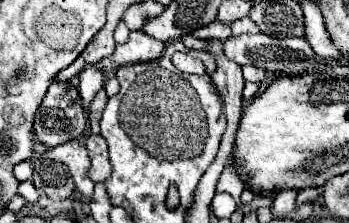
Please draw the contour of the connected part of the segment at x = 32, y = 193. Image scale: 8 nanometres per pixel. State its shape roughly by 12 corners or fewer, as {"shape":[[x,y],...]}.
{"shape":[[32,181],[20,183],[18,193],[36,203],[40,193]]}

